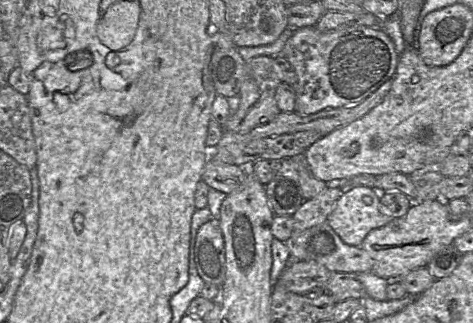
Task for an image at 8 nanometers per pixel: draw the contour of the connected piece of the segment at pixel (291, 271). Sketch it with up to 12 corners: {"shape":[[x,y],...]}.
{"shape":[[316,261],[290,263],[274,283],[303,295],[328,280]]}

